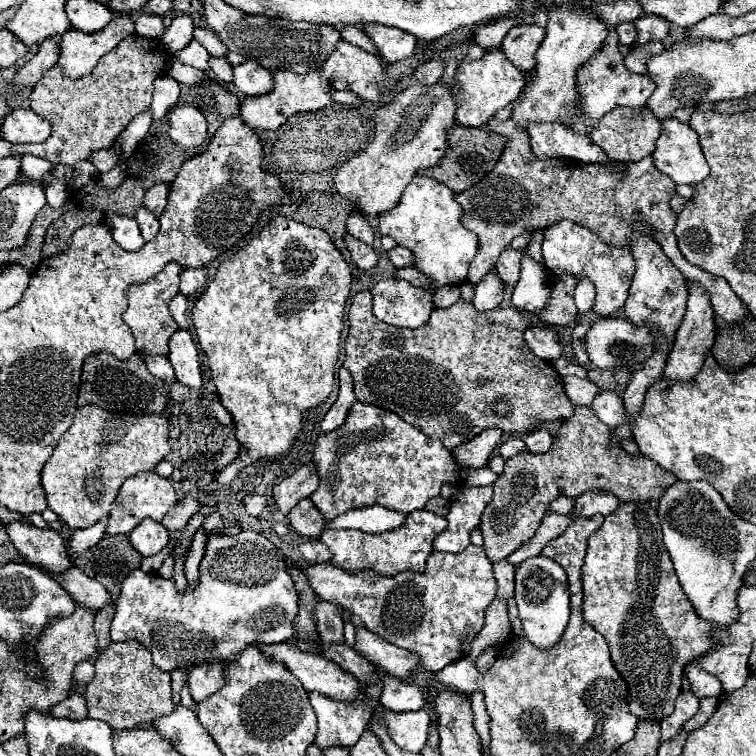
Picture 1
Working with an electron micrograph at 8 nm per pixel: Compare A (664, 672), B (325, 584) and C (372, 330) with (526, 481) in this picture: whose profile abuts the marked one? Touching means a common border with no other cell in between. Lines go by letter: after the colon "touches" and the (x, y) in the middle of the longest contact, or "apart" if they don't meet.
A: touches (634, 501)
B: touches (487, 555)
C: touches (571, 415)

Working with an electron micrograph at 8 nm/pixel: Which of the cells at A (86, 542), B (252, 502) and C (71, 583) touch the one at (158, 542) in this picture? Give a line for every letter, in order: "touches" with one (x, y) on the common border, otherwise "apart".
A: apart
B: apart
C: apart

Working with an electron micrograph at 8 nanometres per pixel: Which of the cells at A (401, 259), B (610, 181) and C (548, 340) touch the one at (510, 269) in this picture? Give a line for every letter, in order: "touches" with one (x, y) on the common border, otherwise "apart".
A: apart
B: touches (498, 256)
C: apart

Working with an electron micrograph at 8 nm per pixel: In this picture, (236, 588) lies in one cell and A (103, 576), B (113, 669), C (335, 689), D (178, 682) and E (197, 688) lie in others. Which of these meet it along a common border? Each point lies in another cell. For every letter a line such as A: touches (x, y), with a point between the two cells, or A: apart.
A: touches (123, 581)
B: touches (148, 649)
C: touches (271, 642)
D: touches (180, 668)
E: touches (207, 662)

